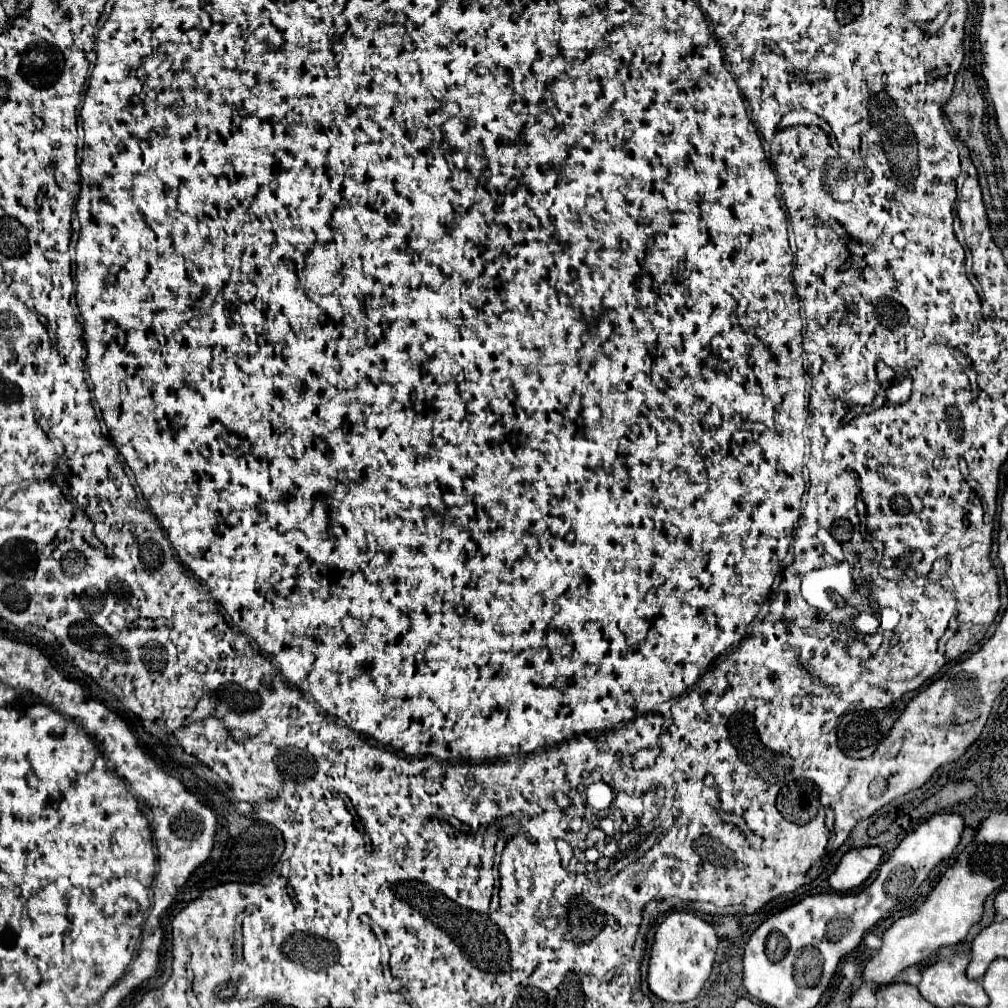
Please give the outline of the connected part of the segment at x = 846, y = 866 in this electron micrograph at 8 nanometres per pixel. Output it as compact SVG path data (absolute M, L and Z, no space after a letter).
M879 846L851 850L841 858L837 870L829 876L829 884L833 886L833 890L841 892L853 890L871 876L871 872L881 864L881 858L883 848Z

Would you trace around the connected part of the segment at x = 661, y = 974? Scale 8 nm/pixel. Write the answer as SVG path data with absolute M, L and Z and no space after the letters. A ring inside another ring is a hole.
M673 912L661 922L649 960L649 988L665 1002L689 1002L699 996L701 988L711 976L713 960L717 954L719 936L715 928L687 912Z

